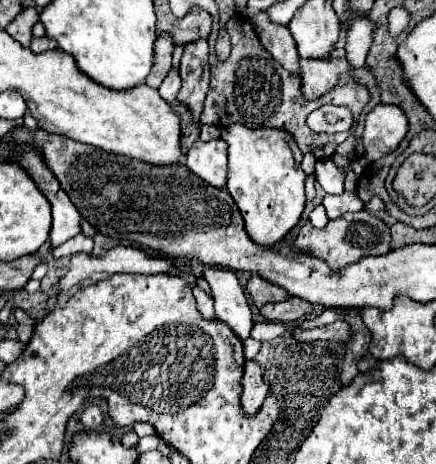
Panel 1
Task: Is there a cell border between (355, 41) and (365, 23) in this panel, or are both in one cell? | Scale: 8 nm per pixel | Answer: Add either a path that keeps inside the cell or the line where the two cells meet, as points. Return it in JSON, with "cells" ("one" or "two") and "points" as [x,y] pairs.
{"cells":"one","points":[[359,32]]}

